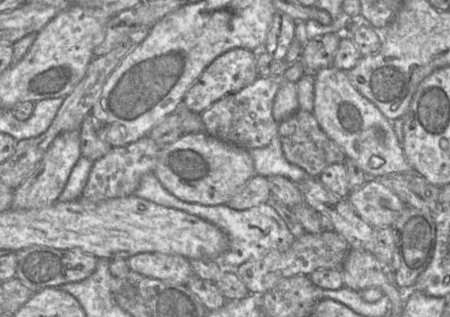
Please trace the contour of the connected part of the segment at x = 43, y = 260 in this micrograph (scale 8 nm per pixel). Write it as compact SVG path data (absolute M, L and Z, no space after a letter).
M34 245L16 251L18 278L26 287L38 292L47 287L60 287L66 283L78 282L89 277L96 268L97 257L80 249L56 249Z

